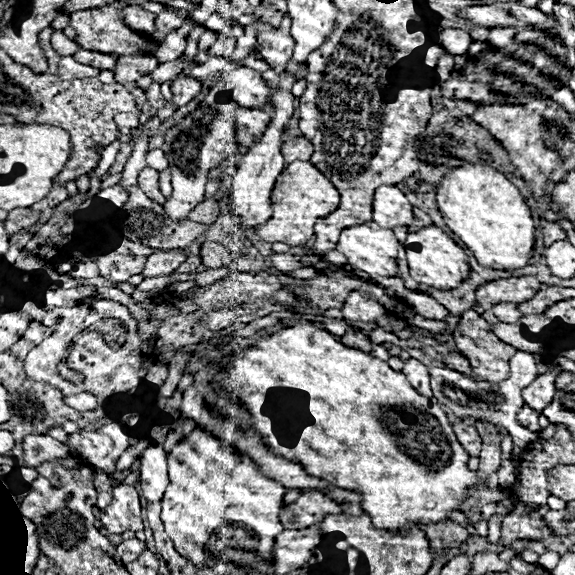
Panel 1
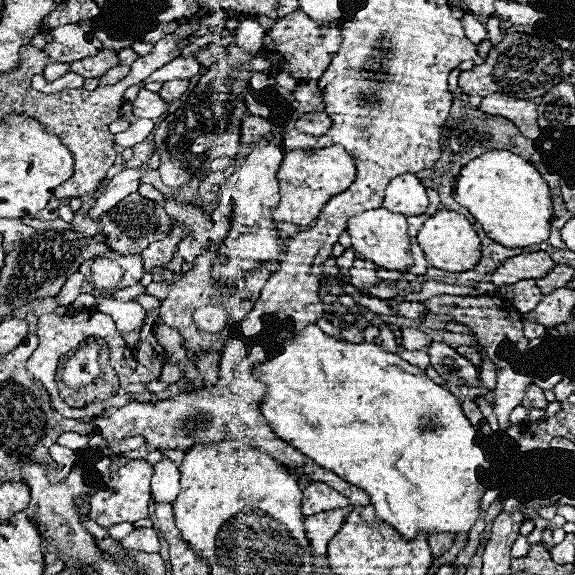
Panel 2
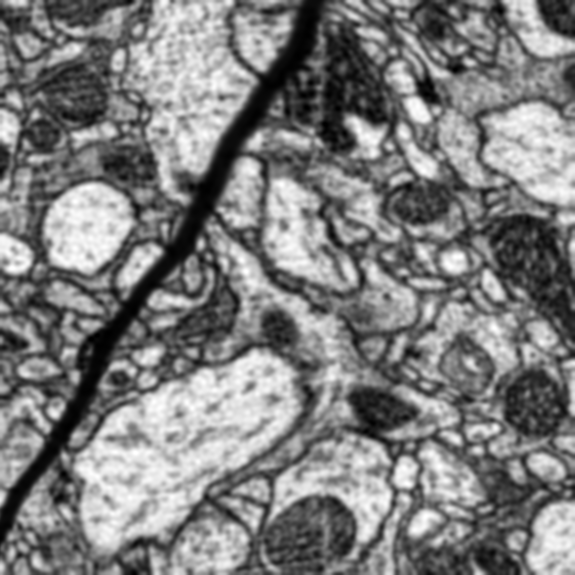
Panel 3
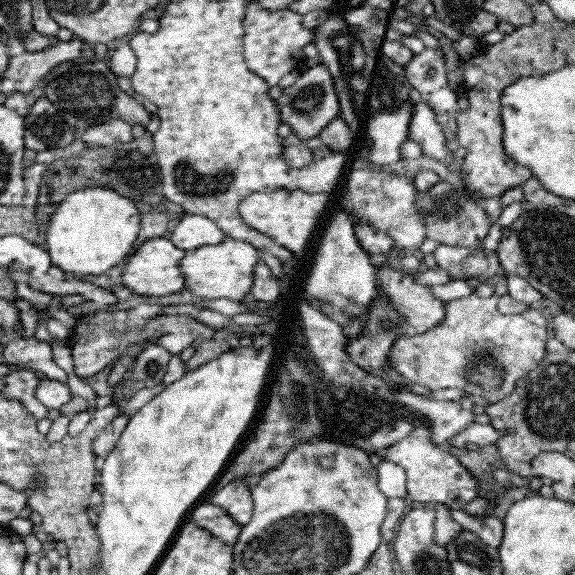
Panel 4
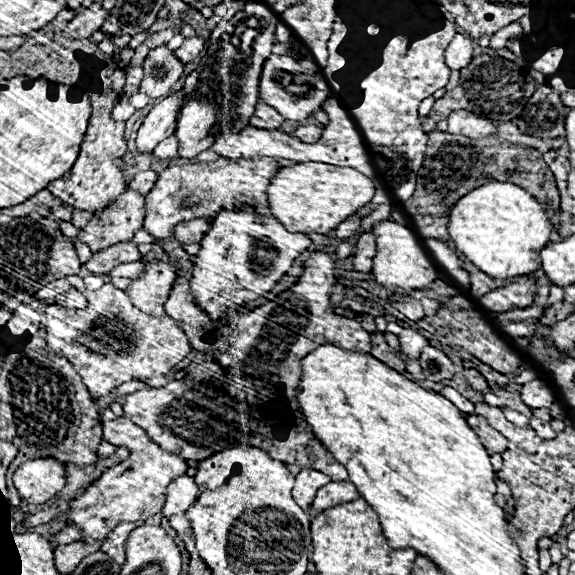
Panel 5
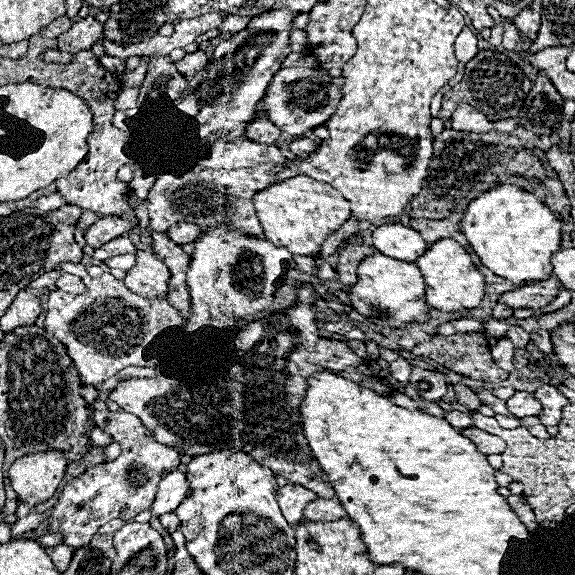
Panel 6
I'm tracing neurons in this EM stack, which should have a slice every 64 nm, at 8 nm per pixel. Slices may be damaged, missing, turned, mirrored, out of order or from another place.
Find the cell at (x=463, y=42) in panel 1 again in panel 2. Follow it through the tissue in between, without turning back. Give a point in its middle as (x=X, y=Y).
(x=476, y=31)

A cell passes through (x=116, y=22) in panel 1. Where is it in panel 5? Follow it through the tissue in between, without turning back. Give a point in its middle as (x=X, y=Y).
(x=83, y=25)

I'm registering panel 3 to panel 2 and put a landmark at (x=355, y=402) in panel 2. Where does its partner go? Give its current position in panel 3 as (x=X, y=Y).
(x=220, y=411)

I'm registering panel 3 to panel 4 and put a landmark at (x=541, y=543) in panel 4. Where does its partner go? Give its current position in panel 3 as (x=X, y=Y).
(x=564, y=549)

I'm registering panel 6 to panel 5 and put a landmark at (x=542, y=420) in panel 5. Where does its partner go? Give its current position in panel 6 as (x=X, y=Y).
(x=535, y=425)

